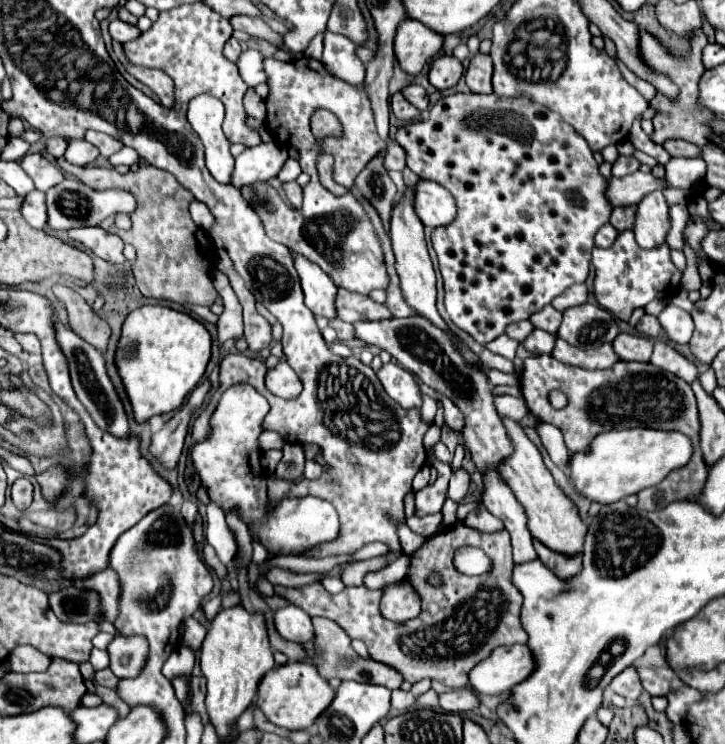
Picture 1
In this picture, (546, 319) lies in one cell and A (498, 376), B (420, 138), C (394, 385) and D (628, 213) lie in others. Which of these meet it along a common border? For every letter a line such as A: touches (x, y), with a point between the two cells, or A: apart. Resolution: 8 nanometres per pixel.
A: apart
B: touches (538, 310)
C: apart
D: apart

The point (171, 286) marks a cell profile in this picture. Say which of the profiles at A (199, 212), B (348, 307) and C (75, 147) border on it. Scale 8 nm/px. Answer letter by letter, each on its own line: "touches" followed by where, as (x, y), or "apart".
A: touches (193, 220)
B: apart
C: touches (79, 165)

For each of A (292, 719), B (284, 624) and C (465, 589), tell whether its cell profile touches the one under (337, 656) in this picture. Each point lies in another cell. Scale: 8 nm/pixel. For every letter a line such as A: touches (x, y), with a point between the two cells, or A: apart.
A: touches (319, 672)
B: touches (313, 629)
C: touches (335, 623)

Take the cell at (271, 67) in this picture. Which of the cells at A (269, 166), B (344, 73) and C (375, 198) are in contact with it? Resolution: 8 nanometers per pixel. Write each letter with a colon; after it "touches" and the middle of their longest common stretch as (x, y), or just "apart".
A: touches (281, 144)
B: touches (338, 77)
C: touches (363, 168)

